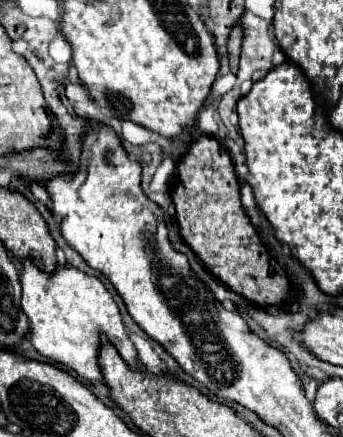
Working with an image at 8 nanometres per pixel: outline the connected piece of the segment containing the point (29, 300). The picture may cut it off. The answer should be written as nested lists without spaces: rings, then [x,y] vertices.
[[[27,260],[23,264],[21,286],[21,306],[31,322],[29,340],[35,350],[43,358],[47,358],[49,364],[77,372],[77,376],[89,384],[105,384],[99,366],[101,334],[105,334],[107,340],[117,348],[119,356],[127,362],[127,366],[133,370],[141,370],[139,354],[129,334],[125,332],[119,308],[99,278],[83,274],[73,266],[57,268],[53,274],[45,274]]]

